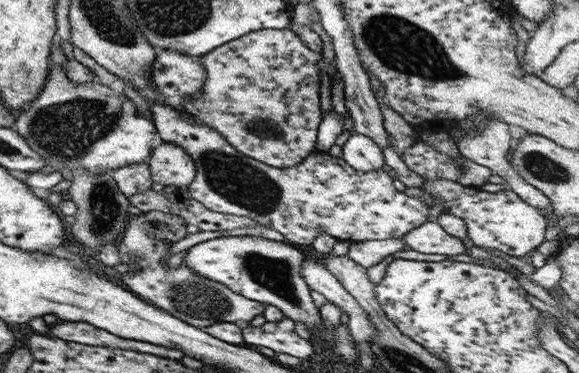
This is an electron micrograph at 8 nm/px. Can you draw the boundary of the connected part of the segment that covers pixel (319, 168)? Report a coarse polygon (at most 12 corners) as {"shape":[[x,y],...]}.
{"shape":[[155,98],[187,196],[310,245],[401,238],[427,206],[328,151],[275,168]]}

